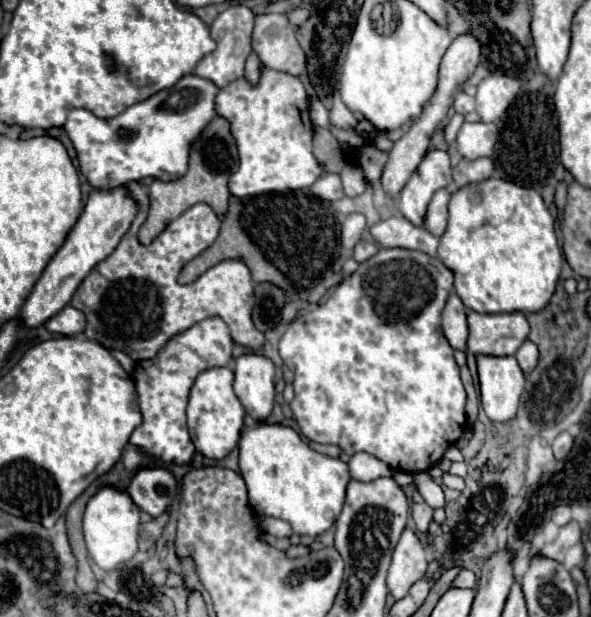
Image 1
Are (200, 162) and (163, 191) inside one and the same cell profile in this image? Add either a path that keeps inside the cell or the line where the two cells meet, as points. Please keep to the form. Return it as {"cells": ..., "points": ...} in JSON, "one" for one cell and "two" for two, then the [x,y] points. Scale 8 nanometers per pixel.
{"cells":"one","points":[[176,190]]}

